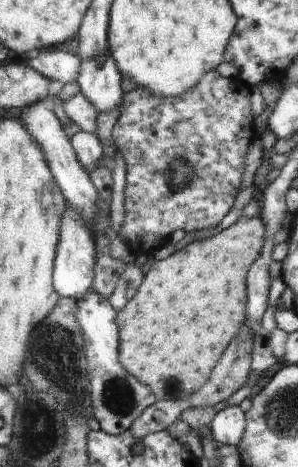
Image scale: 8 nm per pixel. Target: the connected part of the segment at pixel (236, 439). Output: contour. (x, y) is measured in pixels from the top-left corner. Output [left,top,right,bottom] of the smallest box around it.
[209,405,245,446]

